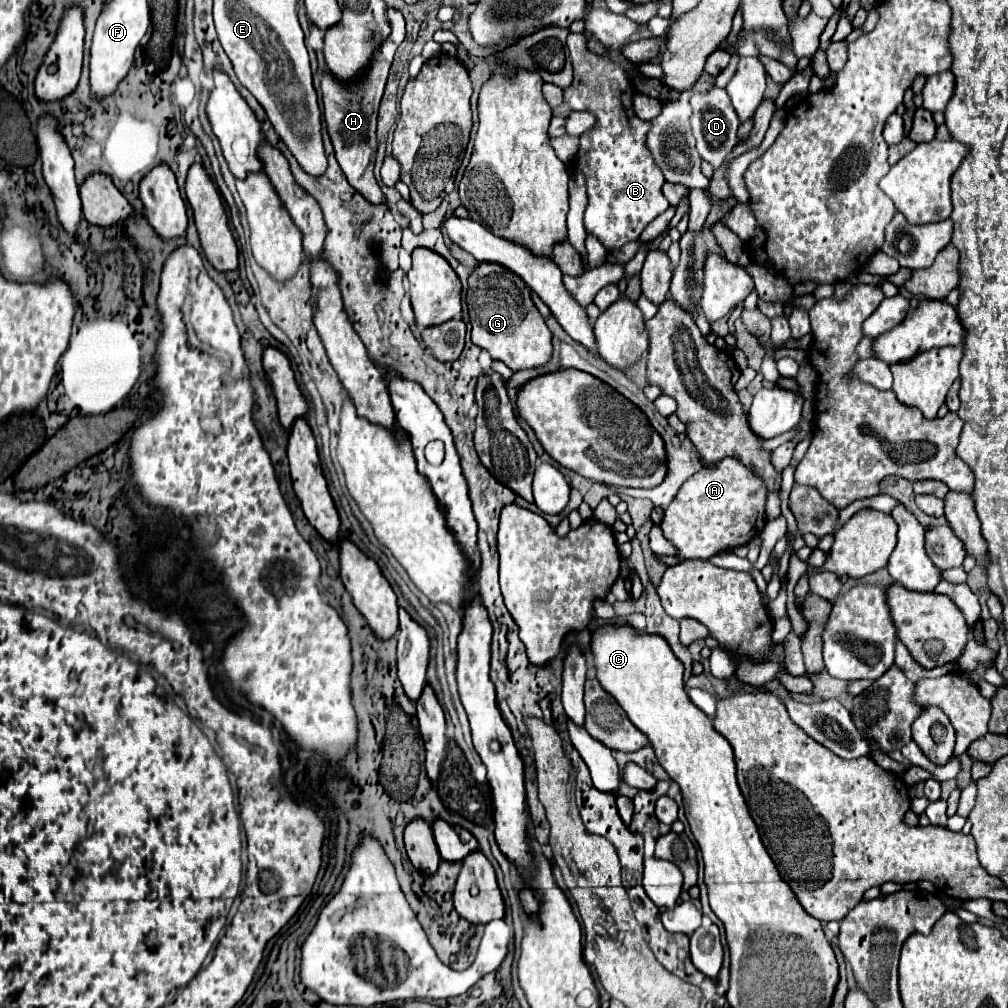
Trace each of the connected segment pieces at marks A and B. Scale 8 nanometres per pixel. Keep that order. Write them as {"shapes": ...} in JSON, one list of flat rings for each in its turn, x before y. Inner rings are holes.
{"shapes":[[[723,459,715,467,705,467,683,483,677,497,665,509,661,521,663,535,679,547,683,559,709,559,717,553,747,545,765,525,767,489,759,475,743,467,737,459]],[[571,33,567,47,573,63,573,83,563,89,563,101,573,111,591,111,597,119,595,129,579,137,579,149,569,161,569,167,573,173,585,175,589,197,585,229,611,253,629,241,637,241,643,229,669,207,667,197,661,193,665,179,655,159,651,159,651,151,647,151,645,139,651,121,639,119,633,109,637,89,631,73,635,65,623,59,623,47,609,49,605,55,591,53,585,33]]]}

